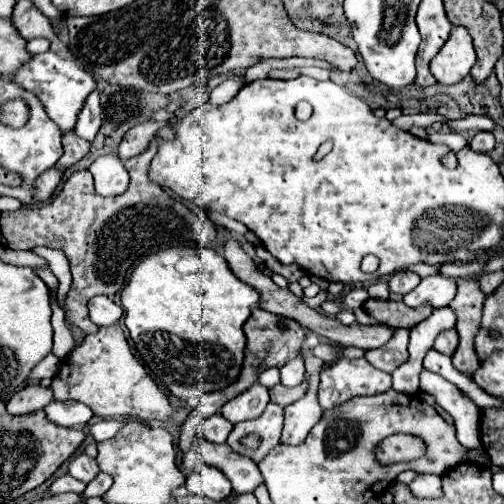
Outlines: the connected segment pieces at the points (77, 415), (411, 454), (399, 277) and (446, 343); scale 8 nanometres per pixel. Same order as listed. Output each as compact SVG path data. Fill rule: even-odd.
M52 401L44 413L48 421L60 427L84 427L92 417L92 411L78 401Z
M392 435L380 443L380 449L376 449L380 463L396 463L396 461L412 461L420 457L424 449L420 449L420 441L416 437L408 435Z
M398 271L390 277L388 281L388 287L392 293L398 293L398 295L406 295L408 291L412 291L416 285L420 283L420 277L416 273L410 273L410 271Z
M448 329L448 331L440 333L436 337L436 341L434 341L434 349L444 353L444 355L454 355L456 347L458 347L458 333L456 333L456 329Z

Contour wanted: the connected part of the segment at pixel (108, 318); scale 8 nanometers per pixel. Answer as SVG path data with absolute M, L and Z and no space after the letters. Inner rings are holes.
M98 295L92 297L88 301L88 309L90 309L90 319L98 325L98 327L106 327L116 323L122 317L122 309L106 295Z

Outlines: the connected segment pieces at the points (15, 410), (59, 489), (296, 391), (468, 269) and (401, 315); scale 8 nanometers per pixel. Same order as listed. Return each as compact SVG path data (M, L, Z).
M26 385L24 389L16 391L12 399L6 403L10 415L26 415L44 409L54 399L50 387L42 385Z
M62 475L58 477L52 485L50 485L50 495L60 495L60 493L68 493L68 491L74 491L74 493L82 493L86 489L86 483L70 477L70 475Z
M304 379L298 387L292 387L292 389L288 389L288 387L284 387L284 385L276 385L276 387L270 389L270 399L274 399L276 405L286 407L286 405L290 405L292 401L298 401L304 391L308 391L308 381L306 381L306 379Z
M476 261L474 263L448 263L448 265L438 267L438 273L458 279L458 277L470 277L470 275L478 273L480 269L482 269L482 263L476 263Z
M368 299L364 303L364 311L368 315L372 315L376 321L380 323L388 323L392 327L404 327L404 329L412 329L414 325L418 325L420 321L424 321L424 317L428 317L432 313L432 307L420 307L420 309L412 309L406 307L404 303L392 303L392 301L376 301L376 299Z

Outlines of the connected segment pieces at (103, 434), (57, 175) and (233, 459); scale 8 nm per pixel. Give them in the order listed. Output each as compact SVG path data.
M120 417L120 419L102 419L102 421L98 421L90 427L90 433L92 433L92 437L96 439L96 442L102 442L114 437L120 431L120 427L128 421L132 421L132 419L124 419L124 417Z
M55 166L46 170L36 180L36 199L39 202L45 202L50 199L52 193L61 181L63 171Z
M196 439L194 447L208 465L220 469L230 479L236 493L252 493L262 483L262 475L256 463L250 457L232 451L226 443L200 443L200 439Z

